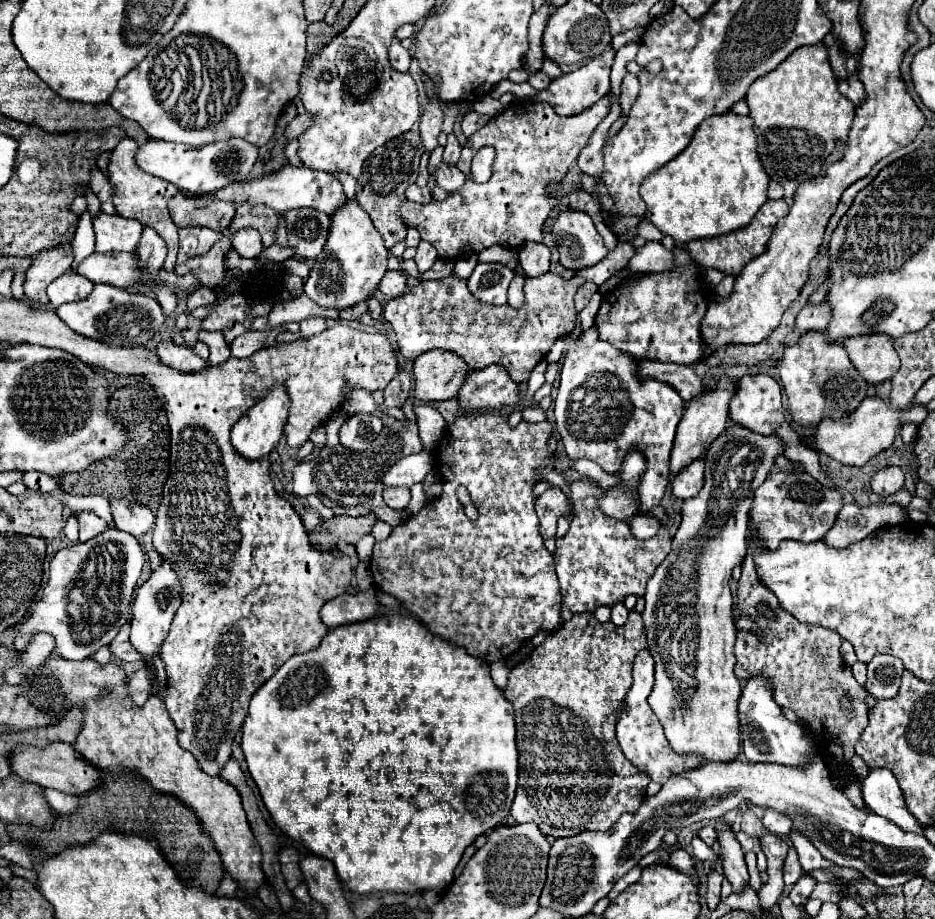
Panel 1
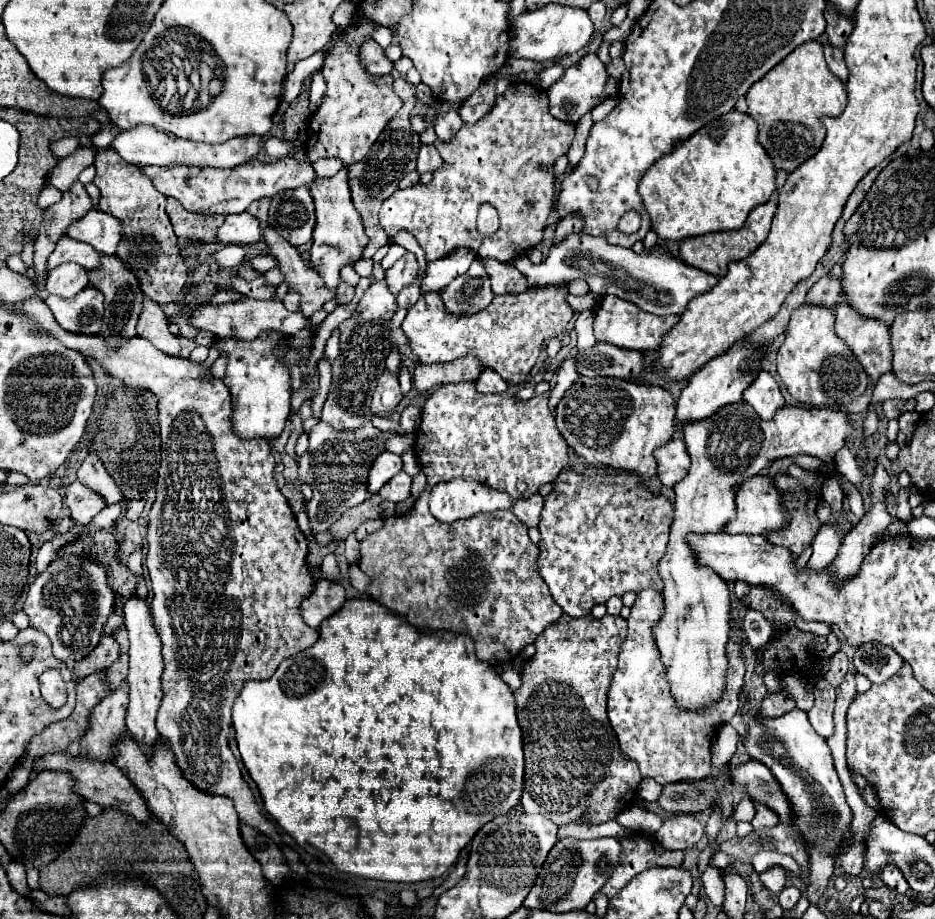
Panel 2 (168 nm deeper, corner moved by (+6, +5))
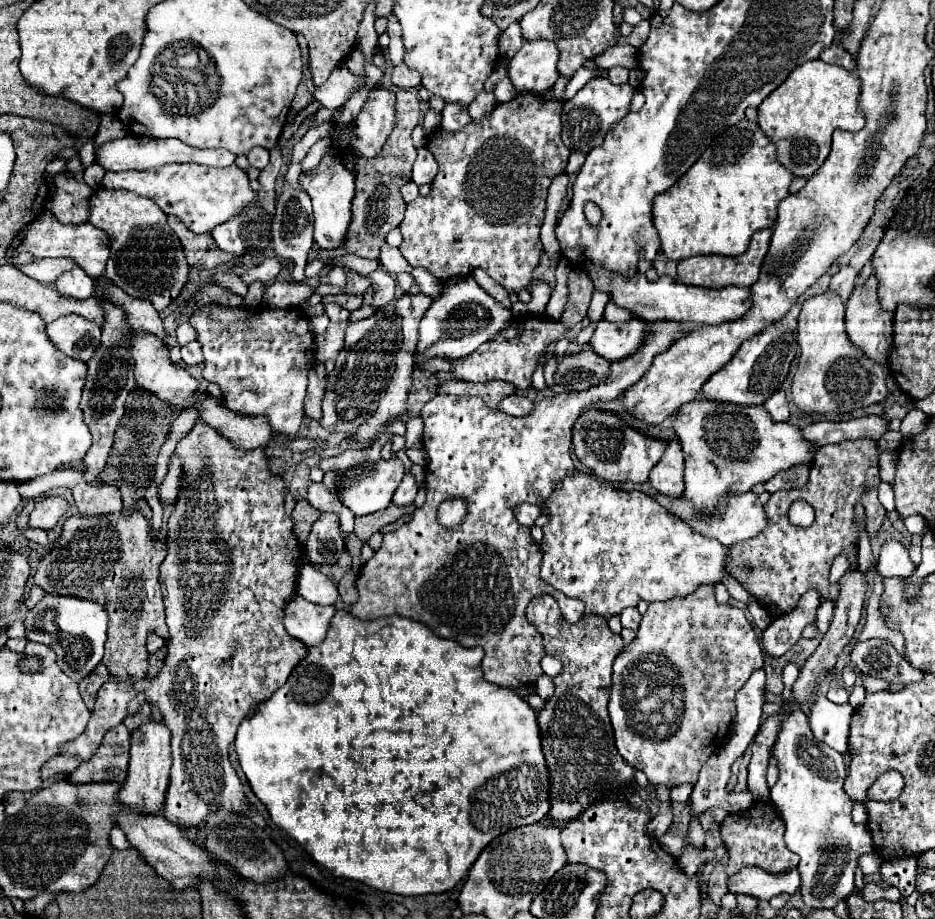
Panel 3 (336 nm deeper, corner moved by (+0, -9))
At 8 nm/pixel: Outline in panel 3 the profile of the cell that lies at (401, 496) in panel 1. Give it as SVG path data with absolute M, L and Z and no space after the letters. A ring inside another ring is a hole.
M405 473L403 481L399 483L399 487L397 487L395 495L393 495L393 503L395 505L411 505L413 499L415 499L415 495L417 495L417 489L419 487L417 487L415 477L411 473Z

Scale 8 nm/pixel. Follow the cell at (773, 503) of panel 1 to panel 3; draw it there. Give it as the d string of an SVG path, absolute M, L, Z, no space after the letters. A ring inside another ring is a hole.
M747 491L747 493L739 493L739 495L729 495L729 501L727 501L727 509L723 511L723 515L719 515L719 519L709 519L709 521L703 521L703 515L695 515L695 507L691 507L691 503L687 503L685 495L681 495L681 499L671 499L671 507L667 509L671 515L675 517L681 517L685 523L689 523L697 533L705 535L705 537L713 537L717 539L719 543L723 543L725 547L731 547L739 541L745 541L745 539L751 539L755 535L759 535L765 527L767 527L767 517L765 517L765 511L763 511L763 505L759 503L757 495L753 491Z

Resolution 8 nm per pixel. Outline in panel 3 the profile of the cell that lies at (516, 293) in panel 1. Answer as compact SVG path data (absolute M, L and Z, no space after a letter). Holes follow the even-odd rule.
M475 269L473 271L473 279L479 283L479 287L483 287L483 291L487 291L495 301L499 301L503 307L511 309L511 301L509 301L509 293L499 285L495 283L483 269Z

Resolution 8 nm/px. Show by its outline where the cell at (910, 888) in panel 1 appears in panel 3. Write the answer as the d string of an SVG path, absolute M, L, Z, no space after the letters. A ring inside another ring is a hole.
M915 857L907 859L891 859L881 865L881 877L887 885L893 885L901 891L903 897L911 895L915 889L915 875L917 875L917 861Z

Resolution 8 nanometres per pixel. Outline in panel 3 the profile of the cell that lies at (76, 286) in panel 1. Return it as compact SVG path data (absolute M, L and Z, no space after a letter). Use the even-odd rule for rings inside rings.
M75 267L75 269L59 275L59 279L55 281L55 287L61 295L75 297L75 299L87 299L95 293L93 279L81 267Z

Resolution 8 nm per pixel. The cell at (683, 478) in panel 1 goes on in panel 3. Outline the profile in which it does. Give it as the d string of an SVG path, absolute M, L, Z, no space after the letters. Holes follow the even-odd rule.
M677 439L667 441L661 461L651 469L649 483L655 491L669 497L679 497L683 493L683 453Z

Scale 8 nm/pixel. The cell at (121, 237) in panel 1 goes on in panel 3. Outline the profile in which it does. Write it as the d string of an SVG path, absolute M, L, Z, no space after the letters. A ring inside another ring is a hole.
M45 211L37 221L33 221L23 239L23 249L29 251L37 259L51 259L51 257L67 257L73 259L89 277L99 277L105 271L105 263L109 257L109 237L91 227L91 223L83 225L63 225L55 219L51 211Z

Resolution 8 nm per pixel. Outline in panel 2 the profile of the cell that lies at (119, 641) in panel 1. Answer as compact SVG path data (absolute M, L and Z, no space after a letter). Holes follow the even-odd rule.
M103 635L99 645L93 649L93 653L89 653L89 657L75 663L75 675L83 679L97 669L107 669L119 657L119 653L121 653L121 647L113 639L113 635Z

